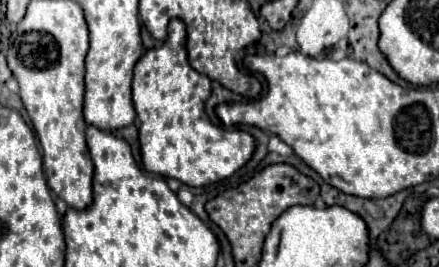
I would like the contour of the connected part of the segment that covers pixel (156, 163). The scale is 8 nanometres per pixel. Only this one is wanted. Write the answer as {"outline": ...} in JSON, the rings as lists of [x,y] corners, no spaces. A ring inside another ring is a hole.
{"outline":[[[172,19],[168,23],[168,37],[160,47],[146,49],[142,57],[134,65],[134,81],[132,81],[132,101],[140,121],[138,141],[142,153],[142,165],[148,173],[160,177],[174,177],[184,185],[202,187],[220,179],[230,177],[236,169],[240,169],[254,151],[254,139],[246,131],[224,131],[212,125],[204,113],[204,101],[210,95],[210,79],[198,71],[194,71],[188,63],[186,55],[186,27],[180,19]]]}

